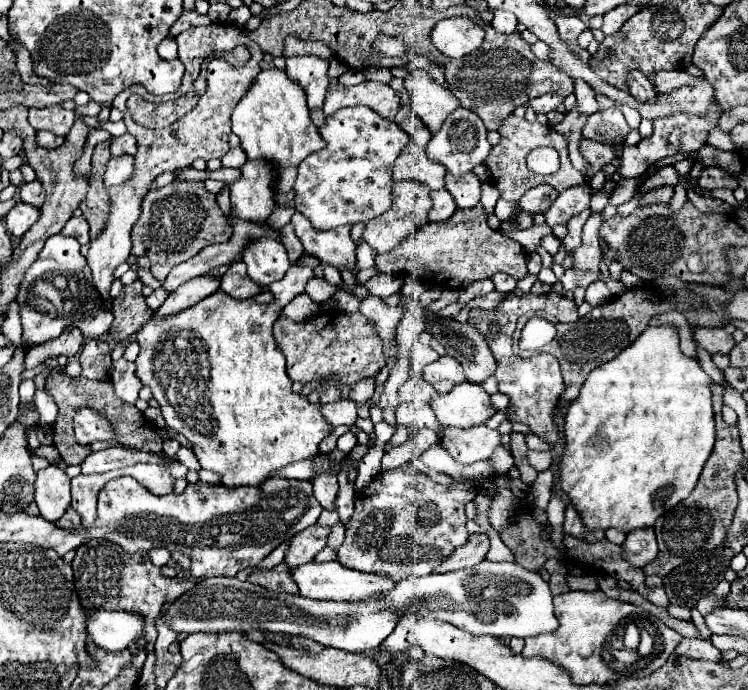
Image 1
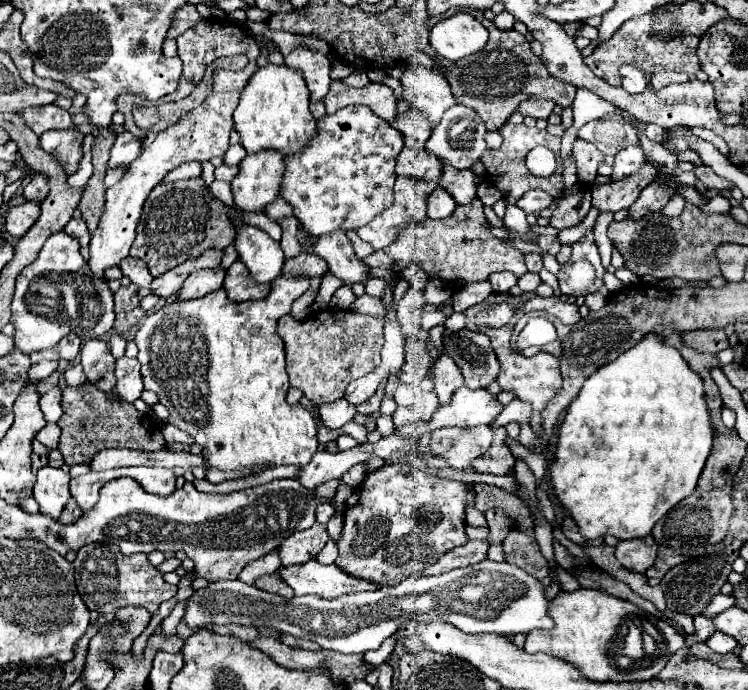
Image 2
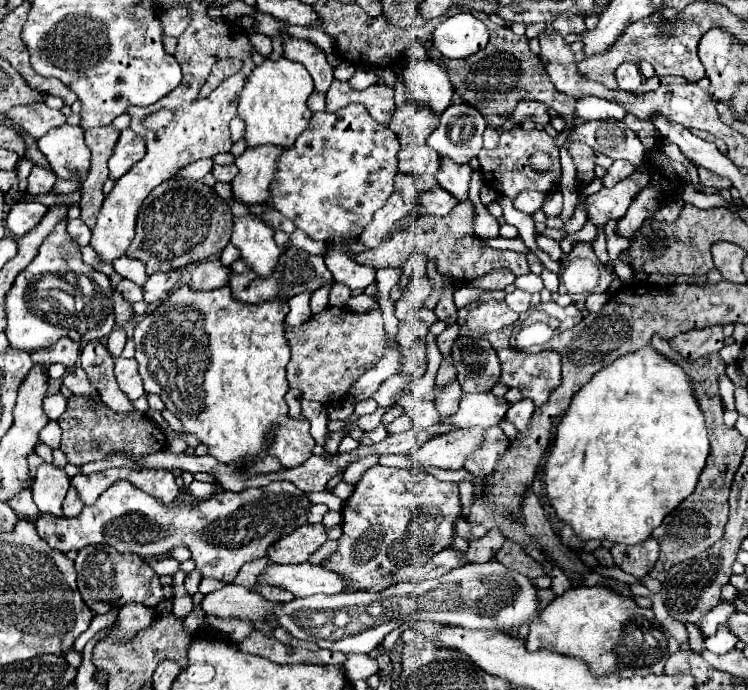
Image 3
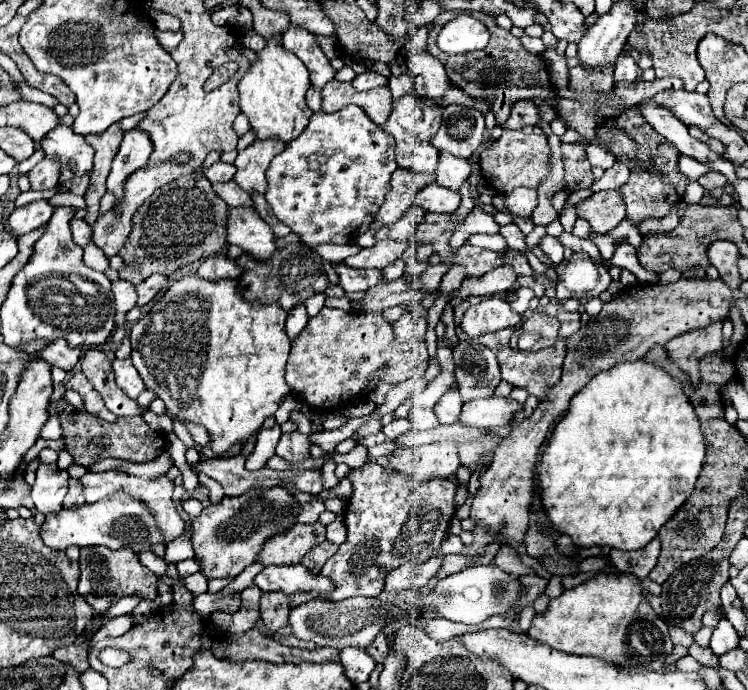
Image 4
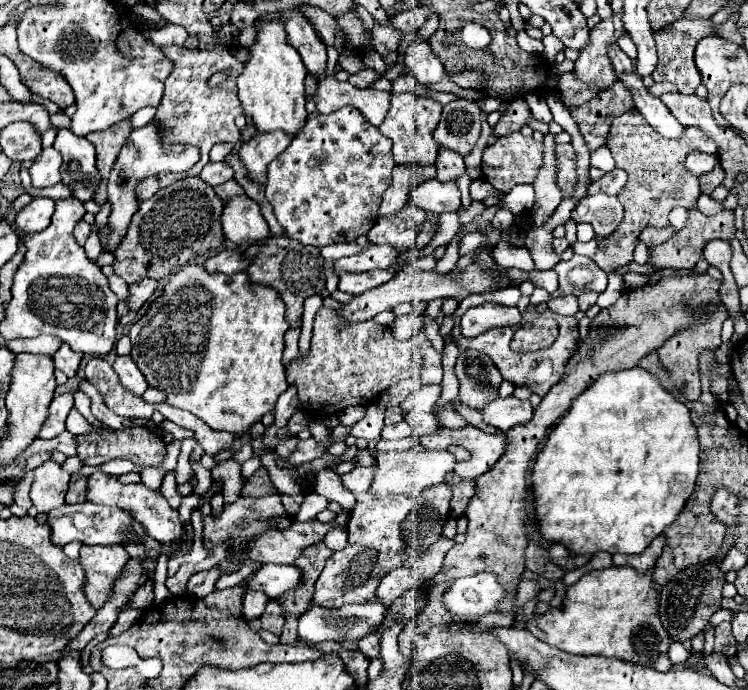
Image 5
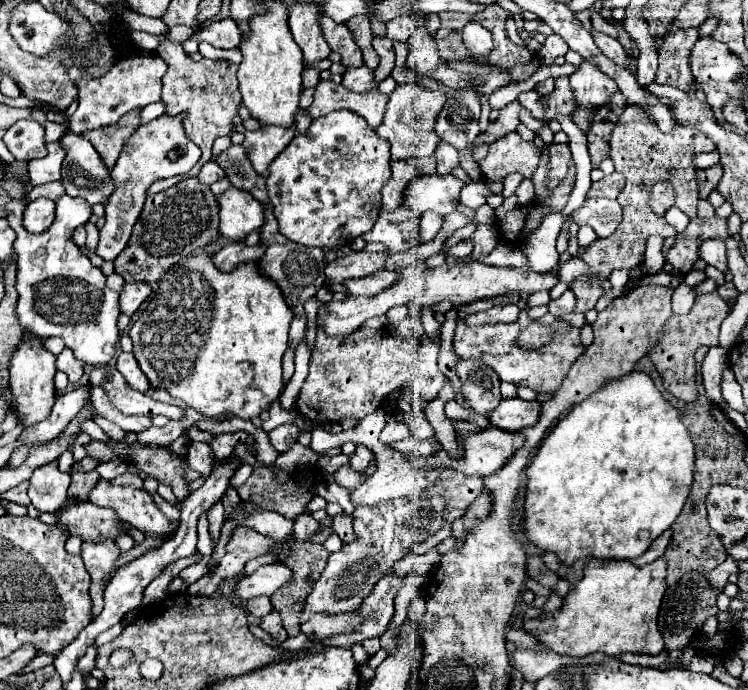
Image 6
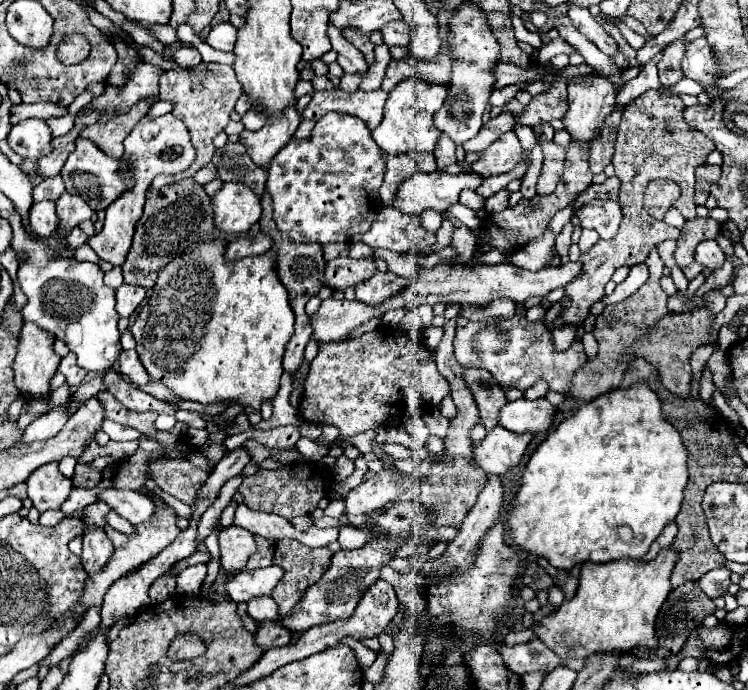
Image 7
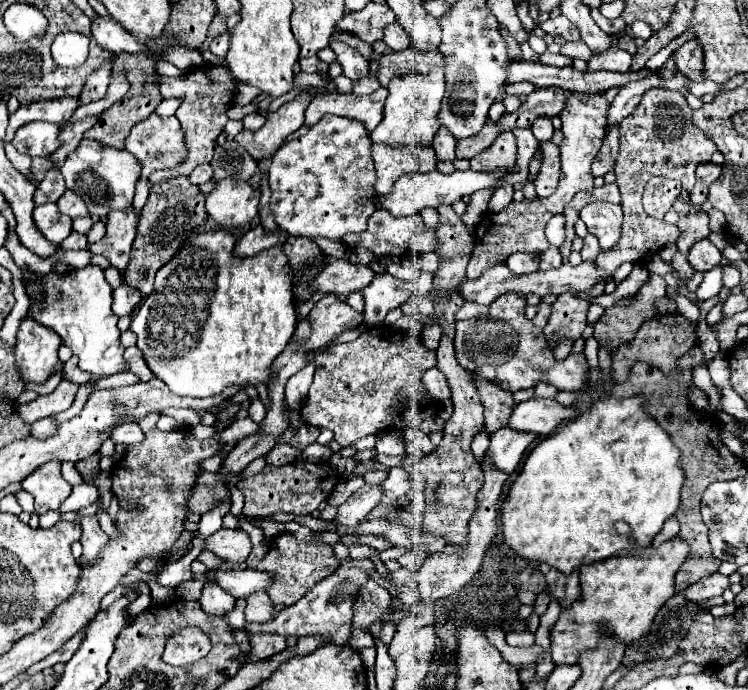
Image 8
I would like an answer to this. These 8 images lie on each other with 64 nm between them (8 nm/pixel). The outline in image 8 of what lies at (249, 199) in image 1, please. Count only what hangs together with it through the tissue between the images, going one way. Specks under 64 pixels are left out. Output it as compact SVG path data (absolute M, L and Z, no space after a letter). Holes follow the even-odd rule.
M302 94L300 98L282 104L276 112L266 116L266 124L258 132L242 130L236 136L236 142L246 148L256 162L272 158L272 154L286 142L288 134L296 132L304 124L304 110L310 100L310 94Z

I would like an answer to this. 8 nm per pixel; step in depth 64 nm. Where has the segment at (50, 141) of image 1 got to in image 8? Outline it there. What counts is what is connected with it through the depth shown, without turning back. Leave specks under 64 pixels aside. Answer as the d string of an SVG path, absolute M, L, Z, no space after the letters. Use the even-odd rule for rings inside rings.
M84 138L78 144L76 152L72 152L66 158L60 172L66 180L66 188L76 192L78 196L82 196L82 200L86 202L90 214L106 216L110 210L114 210L114 208L124 210L132 202L134 186L140 178L140 164L126 150L108 148L108 146L102 146L96 140L86 140Z

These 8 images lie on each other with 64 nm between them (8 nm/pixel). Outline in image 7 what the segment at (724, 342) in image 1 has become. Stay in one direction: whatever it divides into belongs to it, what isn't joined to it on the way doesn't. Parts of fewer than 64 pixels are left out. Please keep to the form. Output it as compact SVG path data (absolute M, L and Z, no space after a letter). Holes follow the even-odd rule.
M712 290L702 298L706 300L706 306L696 306L694 312L690 312L690 314L684 312L684 314L668 314L668 316L664 316L664 320L654 324L650 334L640 338L636 342L636 348L634 348L636 356L642 356L644 360L648 360L660 372L664 388L670 390L672 394L680 396L680 398L690 396L690 384L692 384L690 354L700 344L714 344L714 334L712 334L714 316L720 314L724 310L724 306L726 306L726 298L720 294L720 290Z

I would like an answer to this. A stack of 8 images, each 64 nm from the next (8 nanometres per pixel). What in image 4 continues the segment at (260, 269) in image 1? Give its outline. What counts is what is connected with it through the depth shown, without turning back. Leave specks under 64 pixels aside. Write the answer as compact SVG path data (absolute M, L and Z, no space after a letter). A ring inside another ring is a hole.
M230 208L228 214L228 244L240 246L250 258L264 264L272 260L274 232L252 208Z

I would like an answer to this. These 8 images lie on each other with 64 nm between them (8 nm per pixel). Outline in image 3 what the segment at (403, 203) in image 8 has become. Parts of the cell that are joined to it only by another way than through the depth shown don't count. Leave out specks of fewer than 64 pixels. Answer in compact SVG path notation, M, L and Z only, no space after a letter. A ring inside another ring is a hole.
M434 186L428 192L424 192L420 202L424 206L424 212L432 216L448 216L448 212L458 204L458 200L440 186Z

